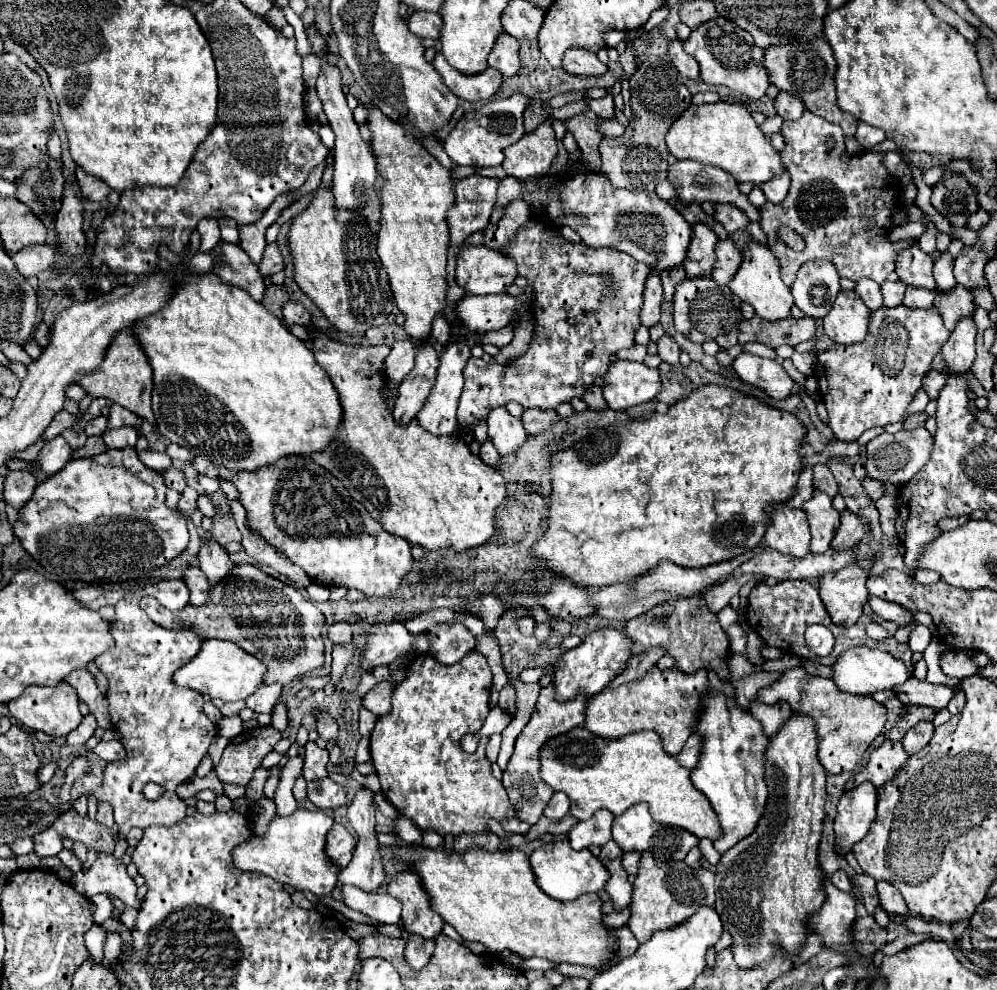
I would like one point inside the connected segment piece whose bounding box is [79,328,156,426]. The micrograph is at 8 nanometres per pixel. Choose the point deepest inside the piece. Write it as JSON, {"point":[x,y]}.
{"point":[125,378]}

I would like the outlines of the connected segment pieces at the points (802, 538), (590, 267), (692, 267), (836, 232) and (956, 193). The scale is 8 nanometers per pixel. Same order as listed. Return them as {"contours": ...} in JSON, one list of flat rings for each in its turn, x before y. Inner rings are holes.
{"contours":[[[787,502,771,504,767,510,767,530,763,544,795,558,809,554,809,524,801,508,793,508]],[[529,218,527,224,519,226,515,238,501,246,499,252,513,258,517,264,519,276,525,276,535,298,533,298,533,322,535,332,527,352,509,362,509,364,487,364,481,358,471,358,465,368,465,386,459,398,457,420,459,428,473,428,477,420,485,420,485,416,497,408,505,406,509,400,519,402,523,408,557,408,561,402,569,402,575,396,583,396,583,392,595,382,597,376,603,376,609,368,609,358,617,354,621,348,631,348,633,336,639,322,639,312,643,304,645,280,651,274,651,268,625,252,615,248,587,248,585,244,571,244,563,240,555,226,549,226,541,220]],[[703,222,693,224,691,230,693,230,693,236,691,236,691,244,689,244,687,256,683,260,683,268,687,272,687,278,709,276,711,270,713,270,717,236]],[[809,110,799,120,785,120,781,134,785,138,785,148,781,152,783,166,791,174,791,188,783,202,765,202,759,212,761,230,767,234,767,244,779,260,781,278,787,286,793,284,797,270,807,260,825,258,833,262,841,278,859,280,871,278,883,284,889,272,895,270,897,254,911,248,915,240,889,240,891,228,897,226,893,220,899,210,901,188,895,176,883,166,883,152,865,152,859,156,847,156,843,130,837,124,821,120],[827,134,835,138,835,148,827,148],[789,226,805,238,805,250,793,252,787,246,777,246,777,228]],[[951,176,947,178,947,184,939,182,933,188,931,204,951,222,951,238,975,238,975,234,967,228,967,218,979,210,979,204,971,184,963,176]]]}

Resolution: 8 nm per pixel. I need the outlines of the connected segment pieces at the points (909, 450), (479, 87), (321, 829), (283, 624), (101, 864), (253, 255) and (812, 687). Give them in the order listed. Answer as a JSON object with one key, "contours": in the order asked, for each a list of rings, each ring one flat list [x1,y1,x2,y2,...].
{"contours":[[[915,428,915,430,901,430,897,434,887,434,883,432,881,436,873,438,865,446,865,470,873,480,879,482,891,482,895,486,907,484,919,470,921,466,929,460,933,448,933,436,925,428]],[[441,52,435,56,433,66,437,68,437,72,441,72,449,90,453,90,459,98,463,98,467,102,487,100,487,98,495,96,503,84,503,76,495,68,487,68,485,72,481,72,477,76,465,76,461,72,455,72,453,66,449,66,449,62,441,56]],[[297,808,293,814,289,816,273,816,273,820,267,826,267,832,263,836,253,834,247,842,239,844,237,848,233,848,233,864,239,870,255,870,261,872,265,876,271,876,273,880,281,882,281,884,289,884,301,892,313,892,317,896,331,896,331,892,337,886,337,874,339,868,337,864,333,864,327,856,325,856,325,836,329,832,329,828,333,826,333,818,327,816,323,810,305,810,305,808]],[[251,564,233,566,229,576,211,586,209,600,201,608,185,606,185,610,171,612,149,596,141,598,140,605,159,626,169,630,193,630,203,638,229,640,241,646,267,666,263,676,265,684,279,682,285,686,293,678,299,678,323,664,325,648,321,626,325,624,325,616,295,586,283,584]],[[101,852,89,870,81,870,71,878,71,884,85,898,91,898,101,892,103,894,111,892,125,906,139,908,137,886,135,886,133,878,129,878,125,864,119,858,115,858,113,854]],[[287,192,287,196,279,196,275,200,275,204,265,212,265,216,255,222,255,224,237,224,237,230,239,230,239,246,249,254,249,258,259,264,261,256,263,256,263,250,265,250,265,230,275,224,275,220,279,218,281,210,287,208,291,202,295,200,295,192]],[[803,668,785,670,775,684,759,690,759,698,765,704,787,702,795,714,803,712,815,720,817,758,829,774,855,770,869,744,883,732,887,720,885,706,877,704,871,696,853,696,847,692,839,692,831,678,809,676]]]}

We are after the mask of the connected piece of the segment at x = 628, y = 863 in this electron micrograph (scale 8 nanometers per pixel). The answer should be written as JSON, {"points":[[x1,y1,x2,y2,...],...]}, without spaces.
{"points":[[629,852,629,854,623,854,621,858,621,864,625,868,627,874,637,874,637,868,639,868,639,854,637,852]]}

